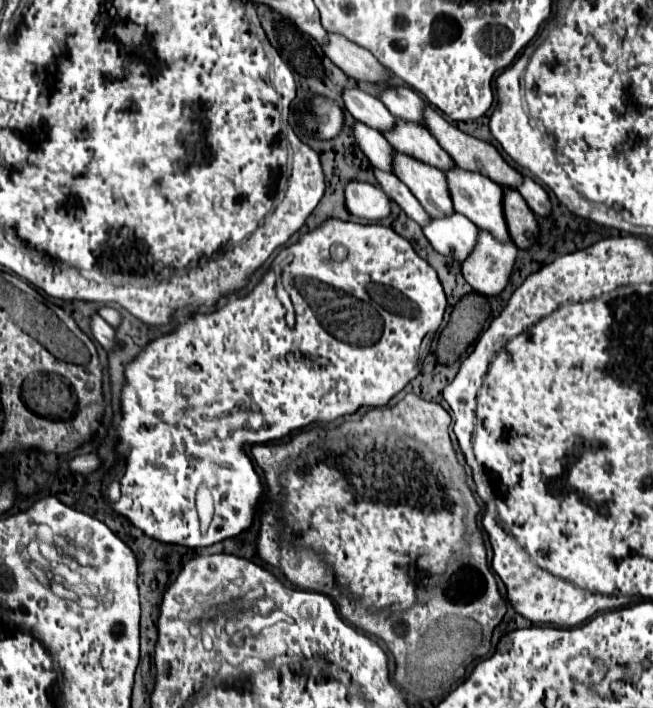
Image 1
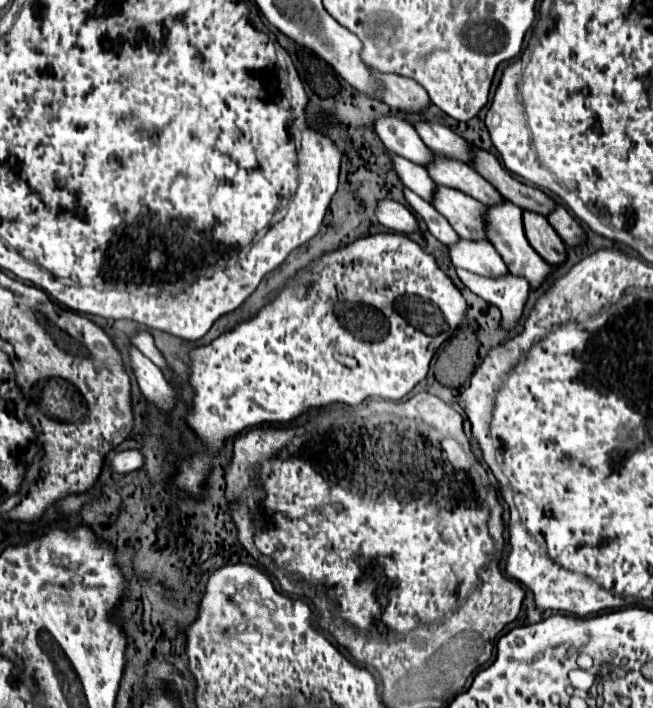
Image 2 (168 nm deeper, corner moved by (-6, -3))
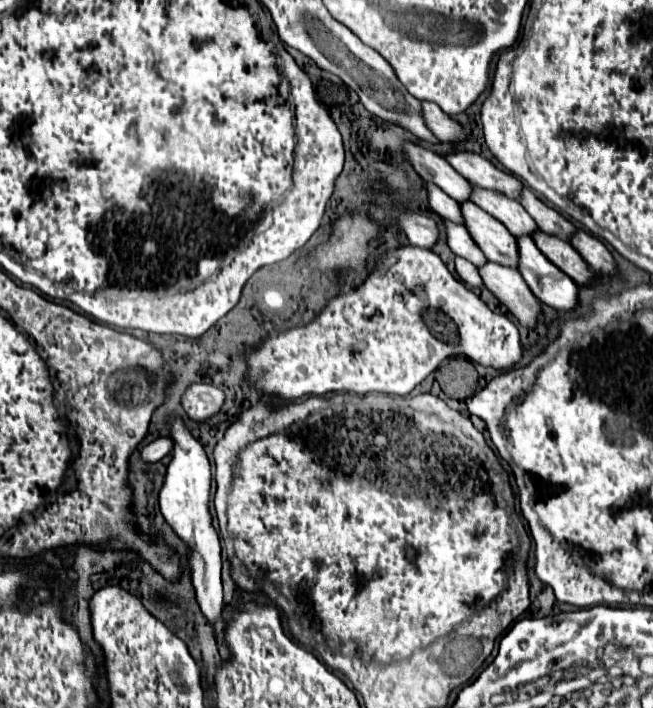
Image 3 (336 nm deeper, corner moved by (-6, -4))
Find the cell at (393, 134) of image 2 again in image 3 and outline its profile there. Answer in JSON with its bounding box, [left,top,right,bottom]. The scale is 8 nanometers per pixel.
[404,143,474,203]

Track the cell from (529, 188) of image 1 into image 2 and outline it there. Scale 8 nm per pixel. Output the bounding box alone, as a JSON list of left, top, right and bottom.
[546,204,584,246]

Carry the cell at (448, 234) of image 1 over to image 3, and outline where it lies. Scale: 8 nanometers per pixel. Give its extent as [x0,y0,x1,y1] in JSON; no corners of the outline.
[478,261,542,329]

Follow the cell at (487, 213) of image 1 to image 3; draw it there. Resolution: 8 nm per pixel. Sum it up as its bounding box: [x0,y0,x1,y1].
[518,237,580,311]

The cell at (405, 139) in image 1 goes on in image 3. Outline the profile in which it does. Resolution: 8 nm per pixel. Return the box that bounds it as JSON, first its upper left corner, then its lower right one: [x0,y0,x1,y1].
[472,187,538,237]

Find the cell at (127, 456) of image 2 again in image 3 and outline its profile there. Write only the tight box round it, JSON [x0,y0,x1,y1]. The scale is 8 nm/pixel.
[142,437,174,463]

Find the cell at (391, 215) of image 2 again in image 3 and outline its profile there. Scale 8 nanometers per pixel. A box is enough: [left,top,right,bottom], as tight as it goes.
[398,211,440,249]

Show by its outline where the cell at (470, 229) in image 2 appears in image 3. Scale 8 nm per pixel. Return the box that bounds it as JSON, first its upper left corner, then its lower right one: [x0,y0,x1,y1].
[462,203,518,269]

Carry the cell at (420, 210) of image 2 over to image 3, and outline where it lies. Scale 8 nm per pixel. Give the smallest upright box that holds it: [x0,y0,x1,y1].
[446,221,488,267]

